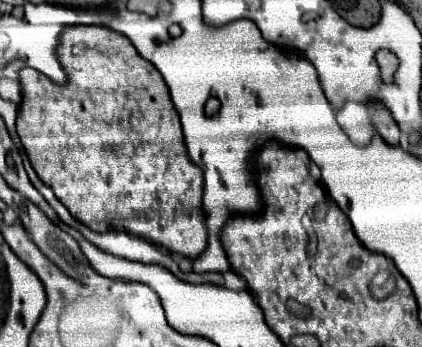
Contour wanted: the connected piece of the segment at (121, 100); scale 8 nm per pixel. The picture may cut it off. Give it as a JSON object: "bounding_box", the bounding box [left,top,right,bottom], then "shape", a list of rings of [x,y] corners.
{"bounding_box":[16,26,206,258],"shape":[[[66,26],[62,30],[56,54],[62,64],[62,70],[66,72],[66,78],[68,78],[66,84],[56,84],[48,76],[44,76],[42,72],[38,72],[34,68],[22,68],[18,72],[20,86],[22,86],[22,102],[20,102],[20,110],[18,110],[18,118],[16,118],[16,128],[18,128],[18,136],[22,140],[22,146],[30,158],[36,174],[40,176],[40,180],[44,184],[48,184],[54,190],[54,194],[58,196],[58,200],[62,200],[62,204],[70,210],[70,214],[76,220],[80,220],[82,224],[86,224],[88,228],[92,228],[92,230],[106,230],[106,228],[128,230],[136,236],[148,238],[152,244],[162,244],[172,252],[180,252],[184,256],[196,258],[206,248],[206,228],[202,224],[202,208],[200,208],[202,170],[196,164],[192,164],[188,156],[184,156],[184,140],[182,140],[178,112],[172,106],[166,82],[160,76],[160,72],[136,52],[136,48],[130,44],[130,40],[126,40],[126,36],[114,32],[106,26]]]}

